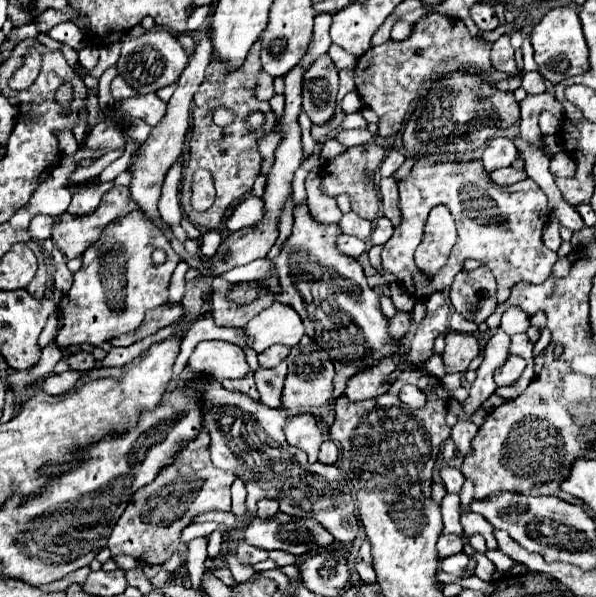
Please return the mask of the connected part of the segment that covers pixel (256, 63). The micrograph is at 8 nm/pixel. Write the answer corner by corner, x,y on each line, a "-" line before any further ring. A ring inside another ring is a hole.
258,41
252,49
250,49
246,62
242,65
242,69
237,69
234,73
226,71
226,65
218,59
212,59
210,67
206,71
206,77
198,89
198,93
194,95
194,111
192,111
192,137
190,137
190,159
188,165
182,173
182,183
180,183
180,193
182,193
182,207
184,213
188,215
188,219
204,229
218,229
224,227
226,221
222,221
226,217
226,213
230,211
230,207
240,201
240,197
244,197
246,193
250,193
258,173
260,173
260,163
262,163
262,155
258,153
258,145
256,139
260,137
258,133
250,133
252,129
248,129
246,125
246,117
254,111
264,113
264,125
254,129
254,131
274,131
276,127
276,115
272,113
270,105
266,101
258,101
254,95
254,87
256,87
256,77
262,71
260,60
261,41
-
216,107
226,107
238,113
236,121
228,127
216,127
216,123
212,121
212,113
-
204,167
212,173
214,177
214,187
216,187
216,207
208,209
204,213
198,213
190,207
190,181
192,181
192,173

